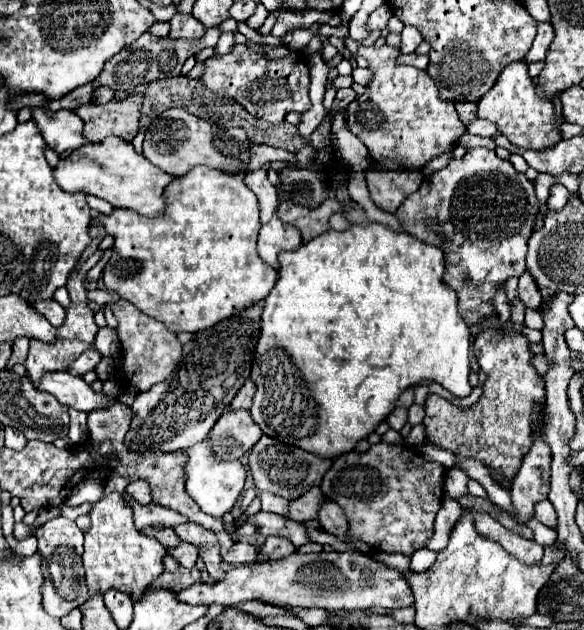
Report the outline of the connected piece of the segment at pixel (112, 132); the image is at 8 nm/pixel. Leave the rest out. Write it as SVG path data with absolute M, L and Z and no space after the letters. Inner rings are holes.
M135 94L127 100L111 100L103 106L85 104L79 110L79 118L85 122L85 136L89 142L103 142L107 136L119 136L131 142L139 130L143 96Z

